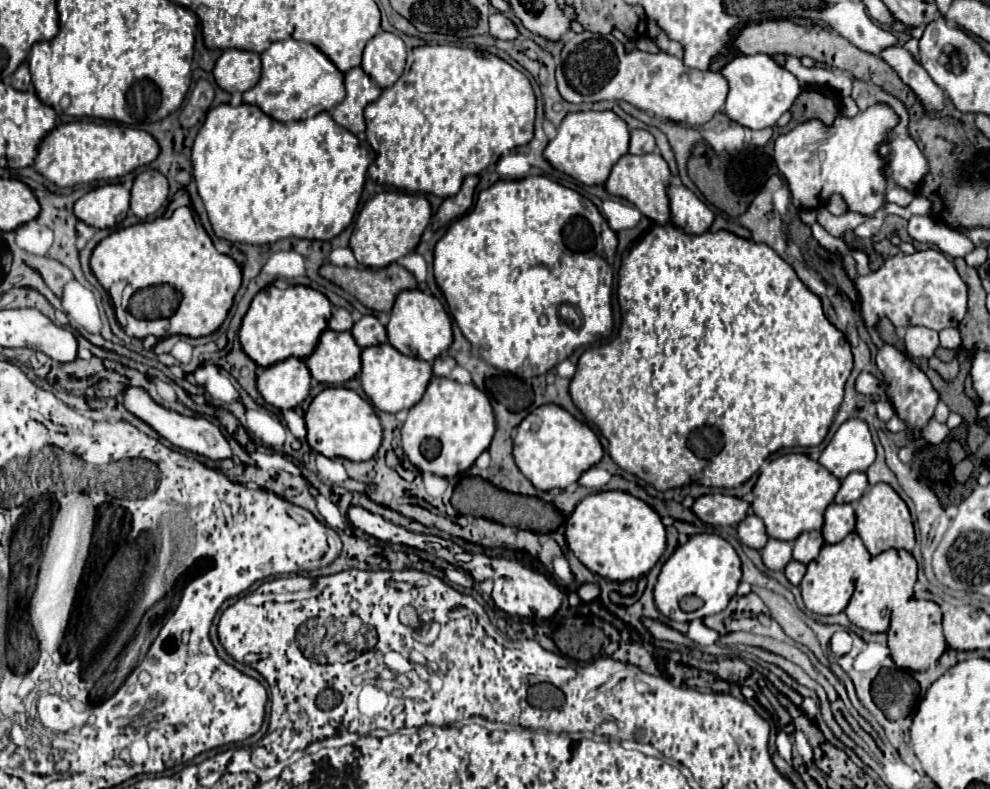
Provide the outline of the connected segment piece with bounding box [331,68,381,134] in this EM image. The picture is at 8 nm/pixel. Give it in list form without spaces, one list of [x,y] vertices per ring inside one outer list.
[[[353,68],[345,74],[345,90],[347,90],[345,100],[335,106],[331,116],[339,126],[347,128],[349,132],[361,134],[365,132],[363,110],[367,104],[379,98],[381,90],[361,68]]]

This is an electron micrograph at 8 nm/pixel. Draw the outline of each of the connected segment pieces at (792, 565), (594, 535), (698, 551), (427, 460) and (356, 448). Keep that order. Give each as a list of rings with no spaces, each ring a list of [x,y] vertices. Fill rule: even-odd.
[[[791,560],[783,572],[785,572],[787,580],[789,580],[791,584],[795,584],[795,586],[797,586],[797,584],[803,580],[803,576],[805,576],[805,570],[807,570],[807,568],[805,568],[805,564]]]
[[[597,492],[583,498],[565,522],[565,538],[583,566],[611,582],[637,580],[649,574],[667,544],[661,516],[627,492]]]
[[[697,534],[691,536],[685,544],[681,544],[673,556],[663,564],[661,574],[655,584],[655,604],[665,618],[677,622],[691,622],[703,619],[709,614],[717,614],[727,608],[729,600],[735,596],[735,590],[741,580],[741,560],[733,546],[715,534]],[[699,596],[703,606],[695,612],[683,612],[679,608],[681,598]]]
[[[433,376],[425,396],[409,410],[409,418],[401,430],[405,456],[419,472],[441,478],[465,474],[473,462],[491,446],[495,434],[495,414],[489,398],[473,384],[459,384],[451,378]]]
[[[325,388],[309,404],[305,422],[309,446],[327,458],[347,458],[351,462],[365,462],[371,460],[381,446],[383,430],[373,406],[349,388]]]

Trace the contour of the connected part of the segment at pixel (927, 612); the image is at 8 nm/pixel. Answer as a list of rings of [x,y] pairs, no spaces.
[[[909,600],[905,606],[897,608],[891,614],[891,628],[887,632],[889,638],[889,650],[891,658],[899,668],[905,670],[927,670],[933,662],[939,660],[939,656],[947,650],[947,642],[943,638],[943,612],[935,602],[927,600]]]

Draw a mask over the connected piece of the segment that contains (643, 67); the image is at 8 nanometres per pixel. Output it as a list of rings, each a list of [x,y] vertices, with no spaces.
[[[583,32],[569,38],[561,52],[561,66],[557,68],[557,84],[559,92],[567,102],[599,102],[599,100],[623,100],[633,104],[639,110],[653,112],[659,118],[681,122],[687,126],[701,126],[713,118],[715,112],[719,112],[727,98],[727,78],[721,72],[699,72],[693,68],[687,68],[679,58],[671,54],[649,54],[649,52],[625,52],[623,44],[613,34],[593,34]]]

